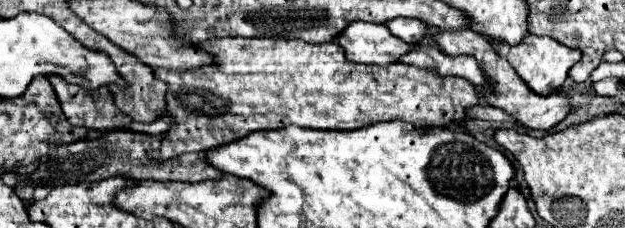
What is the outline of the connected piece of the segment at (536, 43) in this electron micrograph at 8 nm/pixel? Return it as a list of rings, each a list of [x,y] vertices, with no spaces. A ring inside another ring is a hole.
[[[527,35],[519,45],[513,45],[503,53],[503,57],[511,63],[511,67],[517,71],[517,75],[525,81],[525,85],[535,91],[537,95],[553,95],[561,89],[563,81],[567,79],[567,71],[579,61],[581,51],[569,49],[551,37],[537,37],[537,35]]]

